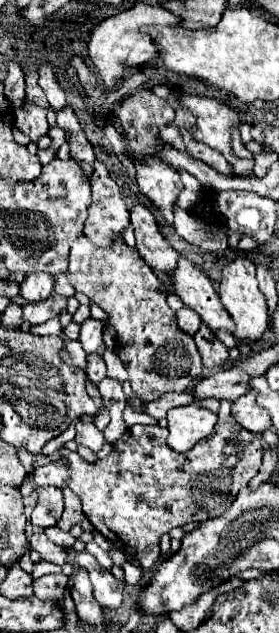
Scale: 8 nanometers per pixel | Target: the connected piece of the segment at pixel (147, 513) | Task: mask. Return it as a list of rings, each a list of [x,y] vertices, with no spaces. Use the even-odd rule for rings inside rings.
[[[221,399],[217,417],[219,421],[213,433],[185,453],[175,453],[167,447],[167,429],[159,425],[133,425],[113,445],[113,451],[95,463],[87,463],[67,449],[43,455],[19,447],[17,457],[29,475],[41,465],[63,461],[69,469],[67,485],[81,499],[81,509],[91,525],[117,549],[137,557],[143,573],[151,573],[161,561],[159,539],[163,533],[191,521],[207,521],[223,515],[235,501],[237,491],[245,487],[261,467],[263,441],[235,421],[231,401]]]

